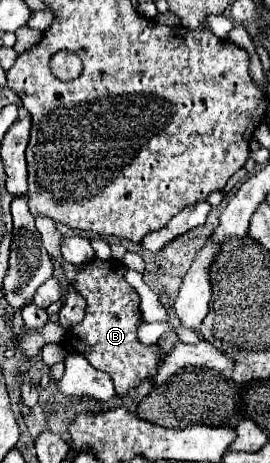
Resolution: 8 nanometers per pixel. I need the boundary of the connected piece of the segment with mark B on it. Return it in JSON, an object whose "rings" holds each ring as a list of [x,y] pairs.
{"rings":[[[36,219],[36,227],[42,235],[44,247],[50,251],[52,257],[58,257],[64,265],[66,275],[74,277],[74,287],[90,301],[84,319],[70,329],[70,351],[84,355],[94,367],[108,373],[114,381],[116,393],[126,395],[128,391],[136,389],[144,381],[154,381],[154,371],[158,371],[158,363],[162,363],[162,355],[166,355],[158,343],[144,345],[138,339],[138,327],[144,323],[140,311],[140,297],[138,293],[126,283],[126,267],[122,261],[88,261],[82,271],[76,271],[74,265],[64,263],[60,255],[60,241],[62,235],[56,231],[52,219]]]}

